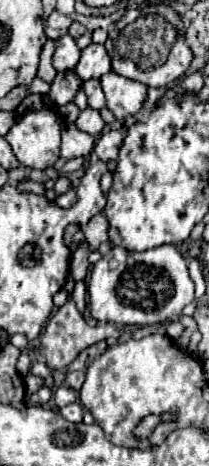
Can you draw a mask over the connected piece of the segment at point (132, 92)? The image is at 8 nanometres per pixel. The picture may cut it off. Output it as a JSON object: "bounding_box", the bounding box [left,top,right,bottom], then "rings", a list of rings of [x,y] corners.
{"bounding_box":[100,72,148,120],"rings":[[[116,72],[104,74],[100,78],[100,84],[102,84],[102,90],[106,94],[108,110],[118,120],[124,120],[126,116],[136,114],[146,100],[146,92],[148,92],[146,84],[128,80],[124,76],[118,76]]]}

